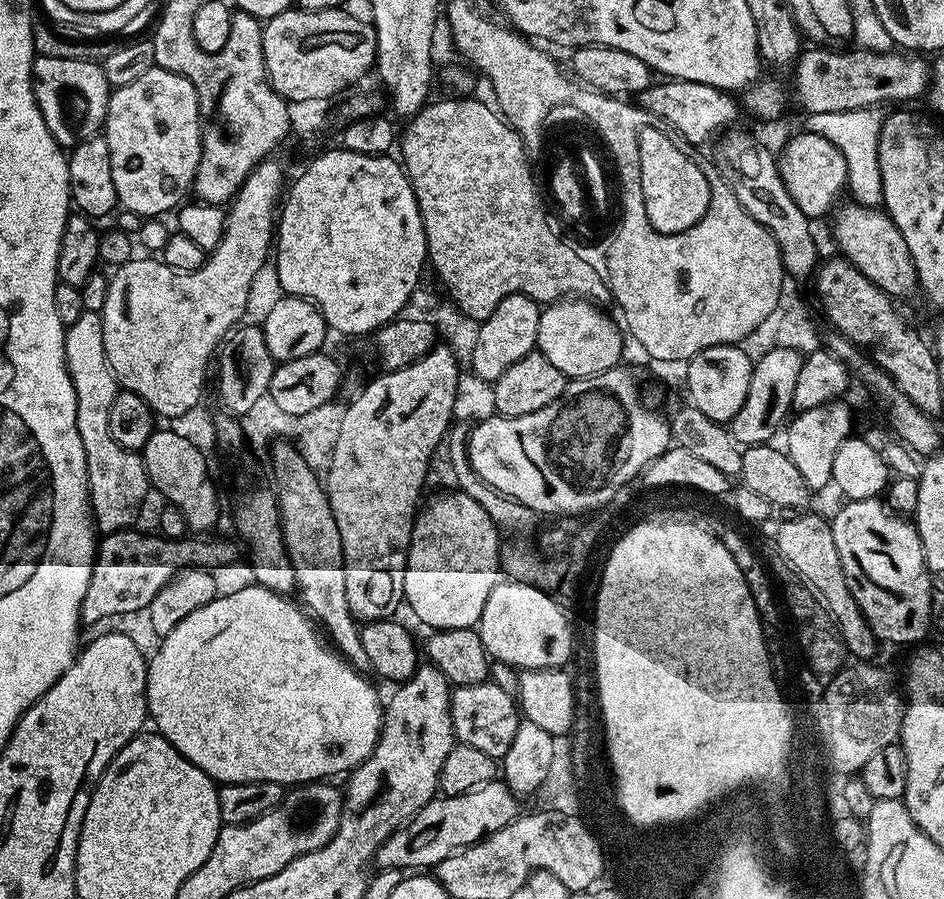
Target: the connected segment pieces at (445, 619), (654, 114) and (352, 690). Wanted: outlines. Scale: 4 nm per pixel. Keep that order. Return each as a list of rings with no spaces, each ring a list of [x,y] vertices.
[[[459,490],[436,494],[412,525],[403,588],[407,607],[429,629],[475,627],[502,568],[500,530],[488,512]]]
[[[664,78],[653,82],[646,91],[640,93],[638,104],[648,111],[652,118],[660,119],[661,125],[669,124],[677,132],[677,137],[685,136],[692,144],[704,144],[707,140],[715,141],[721,133],[731,129],[735,125],[732,123],[742,116],[741,105],[732,100],[735,99],[722,88],[702,82]]]
[[[249,583],[249,588],[240,588],[229,596],[220,594],[209,604],[187,614],[168,634],[159,641],[160,649],[151,653],[148,660],[148,715],[156,723],[155,731],[169,740],[194,766],[198,766],[213,782],[245,784],[246,782],[278,782],[285,786],[303,786],[325,778],[336,778],[339,772],[351,773],[374,750],[380,737],[380,724],[384,721],[382,696],[367,679],[365,673],[357,672],[349,661],[326,643],[309,613],[295,599]]]

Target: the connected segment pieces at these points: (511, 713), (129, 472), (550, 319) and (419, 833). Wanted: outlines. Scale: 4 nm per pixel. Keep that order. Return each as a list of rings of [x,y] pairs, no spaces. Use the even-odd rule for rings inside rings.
[[[492,683],[452,688],[452,725],[459,743],[475,746],[482,754],[503,758],[522,727],[522,716],[513,693],[511,696],[506,689]]]
[[[85,310],[78,322],[67,325],[64,357],[76,391],[78,434],[82,438],[82,450],[86,450],[90,511],[101,533],[123,532],[135,525],[132,523],[150,493],[150,485],[143,455],[118,446],[110,435],[110,406],[114,406],[118,385],[106,358],[99,311]]]
[[[565,298],[547,305],[541,311],[536,348],[543,356],[550,358],[550,362],[554,362],[564,376],[597,376],[621,363],[625,333],[621,325],[617,321],[616,325],[600,308],[603,307],[587,298]]]
[[[503,782],[483,784],[475,792],[457,796],[441,795],[433,798],[422,810],[418,810],[408,823],[403,824],[376,851],[377,869],[432,870],[442,858],[454,854],[460,848],[478,842],[483,836],[502,830],[511,820],[521,815],[518,796]]]

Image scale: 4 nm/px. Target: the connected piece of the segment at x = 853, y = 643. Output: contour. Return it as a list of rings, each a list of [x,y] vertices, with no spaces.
[[[806,512],[798,514],[794,519],[778,519],[771,516],[760,524],[760,530],[774,542],[777,550],[782,554],[781,559],[791,565],[800,576],[806,578],[814,586],[820,598],[827,607],[829,616],[843,640],[845,651],[857,661],[870,662],[876,656],[878,641],[870,630],[868,620],[861,614],[861,608],[854,601],[846,585],[846,578],[842,571],[842,562],[838,555],[838,548],[834,543],[831,523],[816,515]]]

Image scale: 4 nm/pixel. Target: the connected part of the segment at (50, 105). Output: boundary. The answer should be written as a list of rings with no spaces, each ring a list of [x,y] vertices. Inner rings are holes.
[[[36,56],[32,61],[32,92],[50,134],[61,148],[71,150],[76,145],[101,135],[108,113],[110,85],[99,63]]]

